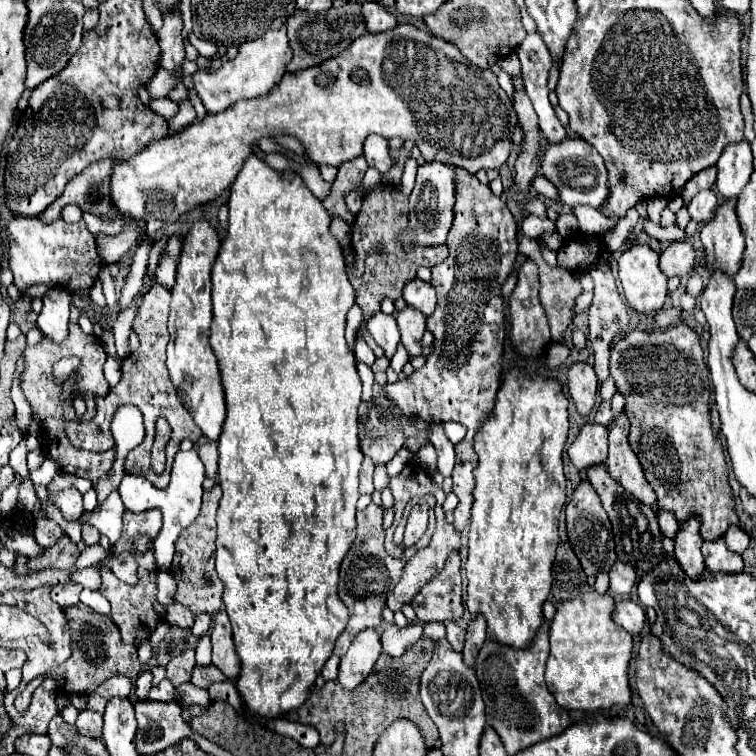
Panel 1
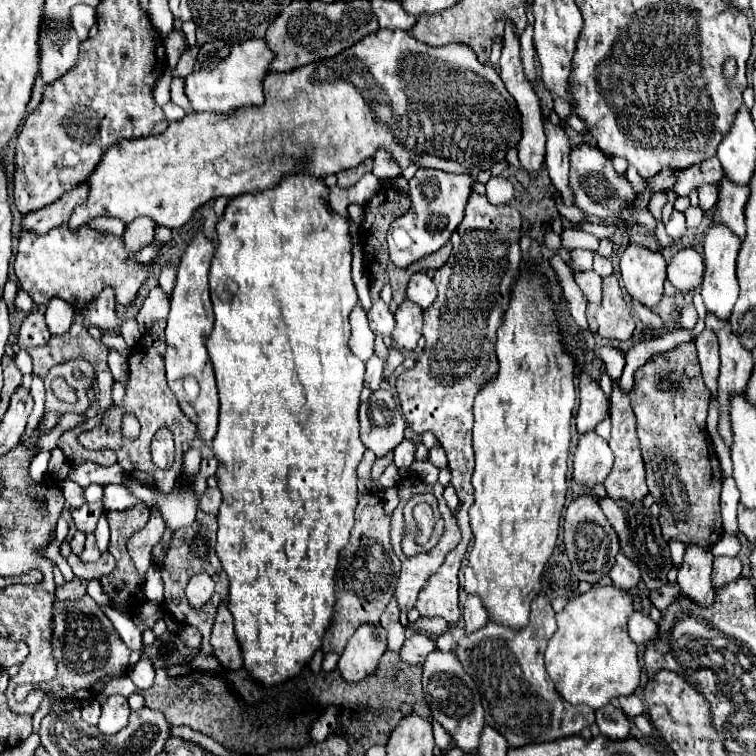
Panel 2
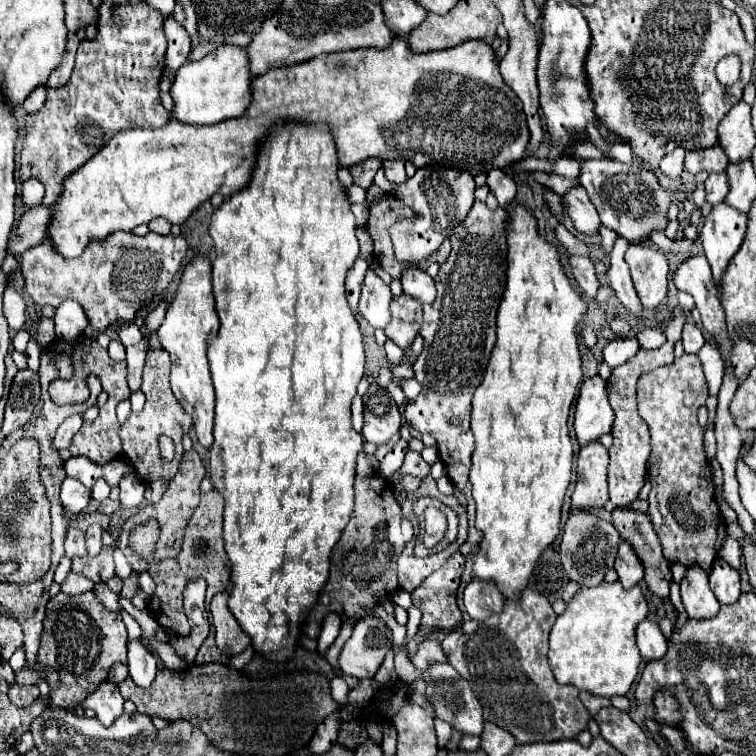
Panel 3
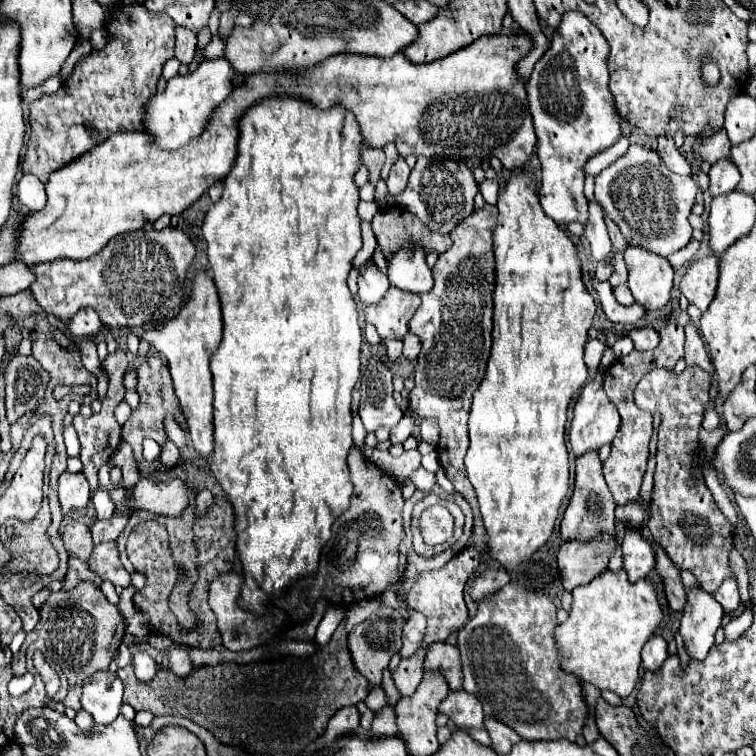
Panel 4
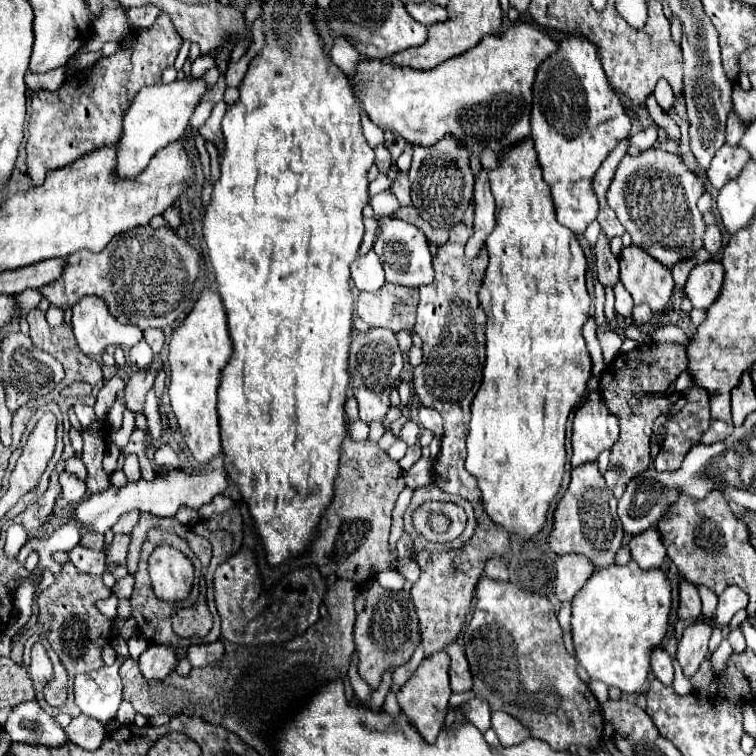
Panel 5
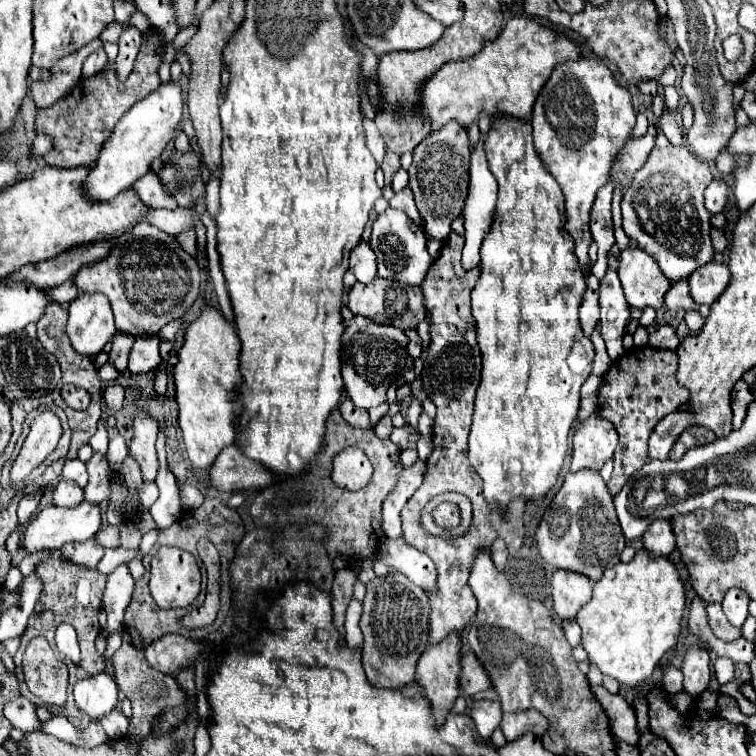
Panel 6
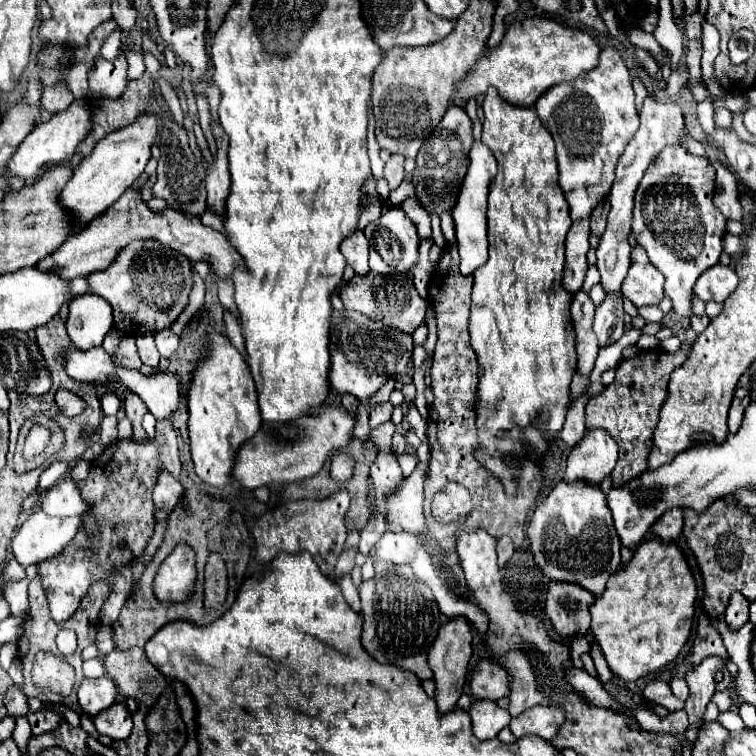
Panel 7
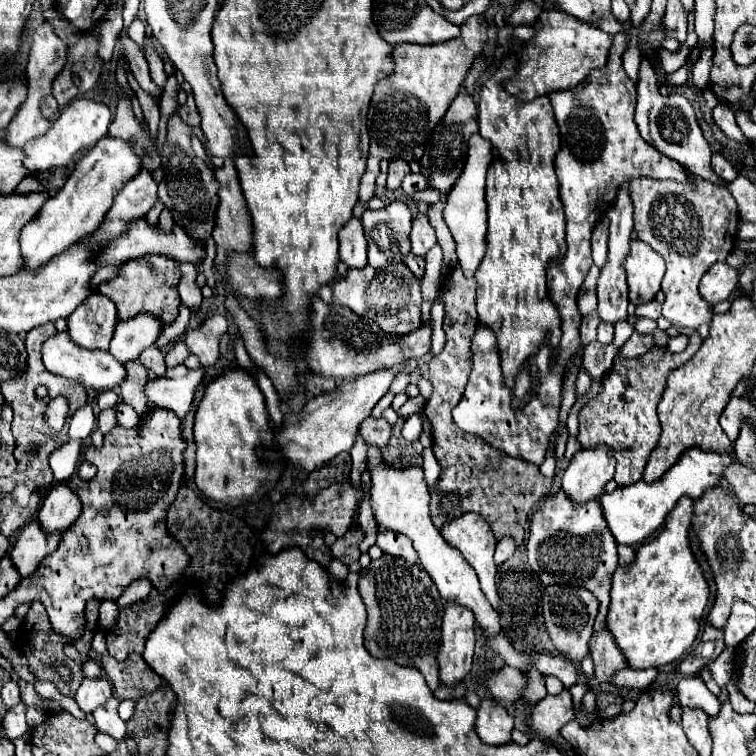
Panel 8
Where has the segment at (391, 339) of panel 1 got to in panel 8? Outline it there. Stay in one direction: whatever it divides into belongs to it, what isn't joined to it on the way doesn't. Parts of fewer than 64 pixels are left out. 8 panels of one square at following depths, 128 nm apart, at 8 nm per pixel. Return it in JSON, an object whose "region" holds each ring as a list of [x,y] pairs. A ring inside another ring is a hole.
{"region":[[[350,218],[350,222],[340,230],[338,240],[340,240],[340,260],[348,264],[348,268],[364,268],[368,242],[364,238],[362,222],[358,218]]]}

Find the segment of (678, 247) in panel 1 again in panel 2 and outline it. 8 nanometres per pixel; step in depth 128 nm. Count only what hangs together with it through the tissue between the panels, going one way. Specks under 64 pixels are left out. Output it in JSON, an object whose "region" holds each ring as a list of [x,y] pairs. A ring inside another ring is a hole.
{"region":[[[680,248],[668,262],[666,274],[680,292],[692,292],[702,282],[704,260],[694,248]]]}

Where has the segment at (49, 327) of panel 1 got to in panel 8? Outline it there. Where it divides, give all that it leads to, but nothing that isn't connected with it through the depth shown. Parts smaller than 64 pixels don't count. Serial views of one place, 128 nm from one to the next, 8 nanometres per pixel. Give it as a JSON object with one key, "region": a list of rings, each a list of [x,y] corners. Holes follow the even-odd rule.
{"region":[[[96,292],[88,296],[68,318],[68,334],[78,346],[88,350],[106,350],[116,322],[116,306]]]}

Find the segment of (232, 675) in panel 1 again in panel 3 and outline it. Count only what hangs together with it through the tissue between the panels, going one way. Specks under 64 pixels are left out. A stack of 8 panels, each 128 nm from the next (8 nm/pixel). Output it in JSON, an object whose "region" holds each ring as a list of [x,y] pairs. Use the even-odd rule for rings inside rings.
{"region":[[[228,592],[216,594],[210,602],[210,612],[214,616],[216,646],[228,656],[236,656],[250,646],[250,638],[240,630],[236,618],[228,610]]]}

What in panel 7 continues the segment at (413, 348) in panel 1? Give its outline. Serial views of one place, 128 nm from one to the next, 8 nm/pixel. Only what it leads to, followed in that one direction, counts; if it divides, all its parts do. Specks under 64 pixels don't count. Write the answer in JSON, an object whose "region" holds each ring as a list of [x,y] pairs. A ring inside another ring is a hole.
{"region":[[[354,276],[340,288],[340,298],[348,310],[362,312],[368,318],[378,320],[384,326],[398,328],[406,334],[412,334],[424,322],[424,314],[428,310],[428,302],[416,292],[414,282],[408,276]]]}

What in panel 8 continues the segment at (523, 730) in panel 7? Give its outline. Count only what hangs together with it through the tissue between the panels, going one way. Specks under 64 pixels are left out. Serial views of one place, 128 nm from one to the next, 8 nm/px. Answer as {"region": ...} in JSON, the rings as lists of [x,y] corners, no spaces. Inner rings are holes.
{"region":[[[562,692],[558,696],[546,696],[538,704],[532,706],[530,714],[530,732],[554,740],[560,734],[560,728],[574,718],[574,706],[570,692]]]}

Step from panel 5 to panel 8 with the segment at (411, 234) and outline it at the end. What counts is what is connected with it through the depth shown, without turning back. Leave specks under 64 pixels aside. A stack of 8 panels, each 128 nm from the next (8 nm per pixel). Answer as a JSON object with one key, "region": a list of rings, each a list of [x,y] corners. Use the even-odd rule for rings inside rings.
{"region":[[[392,202],[382,210],[364,210],[362,224],[368,240],[368,264],[372,268],[402,262],[410,252],[412,214],[404,202]]]}

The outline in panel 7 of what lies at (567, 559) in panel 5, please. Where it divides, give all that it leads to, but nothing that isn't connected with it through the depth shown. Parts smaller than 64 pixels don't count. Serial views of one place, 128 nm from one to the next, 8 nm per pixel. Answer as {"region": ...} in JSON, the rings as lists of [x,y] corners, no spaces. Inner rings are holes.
{"region":[[[552,580],[546,594],[546,614],[564,638],[574,638],[578,632],[590,628],[588,606],[592,600],[594,594],[580,584]]]}

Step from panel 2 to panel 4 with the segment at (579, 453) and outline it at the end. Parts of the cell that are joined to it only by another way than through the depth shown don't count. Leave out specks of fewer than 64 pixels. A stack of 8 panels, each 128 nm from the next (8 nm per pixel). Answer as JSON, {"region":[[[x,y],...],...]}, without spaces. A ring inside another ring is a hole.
{"region":[[[588,450],[586,454],[576,458],[576,488],[570,498],[570,504],[562,518],[562,540],[574,538],[592,538],[600,532],[614,532],[614,500],[602,476],[602,462],[598,458],[598,450]]]}

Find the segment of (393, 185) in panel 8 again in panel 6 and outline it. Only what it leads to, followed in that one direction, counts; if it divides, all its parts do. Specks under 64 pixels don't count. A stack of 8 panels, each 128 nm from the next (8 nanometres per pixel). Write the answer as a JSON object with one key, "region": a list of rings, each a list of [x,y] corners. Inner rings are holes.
{"region":[[[386,150],[386,154],[384,154],[384,162],[382,162],[380,168],[382,168],[382,172],[384,172],[384,180],[386,180],[386,184],[390,184],[394,172],[400,168],[400,156],[396,156],[394,152],[388,152],[388,150]]]}

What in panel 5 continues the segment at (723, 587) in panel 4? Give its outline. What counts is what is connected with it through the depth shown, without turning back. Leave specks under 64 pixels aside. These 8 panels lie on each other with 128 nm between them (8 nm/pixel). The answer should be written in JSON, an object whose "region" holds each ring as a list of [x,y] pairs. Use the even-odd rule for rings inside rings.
{"region":[[[728,586],[720,596],[718,596],[718,608],[716,608],[716,620],[720,626],[726,626],[732,616],[738,610],[744,610],[748,604],[748,596],[744,590],[736,586]]]}

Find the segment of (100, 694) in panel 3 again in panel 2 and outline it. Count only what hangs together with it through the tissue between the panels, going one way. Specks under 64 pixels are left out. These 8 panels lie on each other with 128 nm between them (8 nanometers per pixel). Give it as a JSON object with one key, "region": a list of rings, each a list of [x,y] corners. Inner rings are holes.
{"region":[[[114,694],[102,704],[102,716],[100,716],[98,728],[106,736],[116,734],[128,724],[128,716],[130,716],[128,700],[124,696],[120,696],[120,694]]]}

